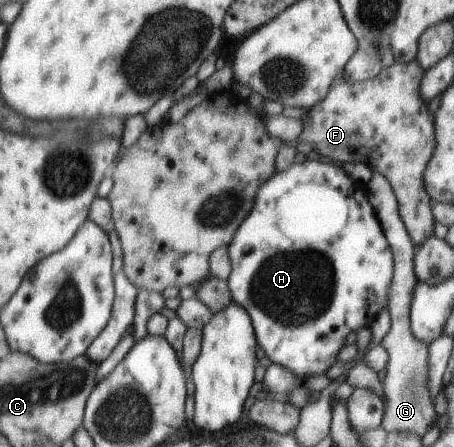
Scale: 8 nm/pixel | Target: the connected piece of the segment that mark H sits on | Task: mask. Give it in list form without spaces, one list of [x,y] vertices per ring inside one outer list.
[[[309,160],[301,162],[301,164],[291,164],[287,170],[276,172],[265,184],[261,184],[249,216],[243,220],[239,230],[235,232],[232,242],[227,246],[232,265],[228,288],[233,301],[249,314],[258,346],[263,348],[265,355],[274,364],[289,368],[293,374],[303,379],[325,374],[338,362],[337,354],[346,344],[347,336],[351,332],[357,333],[361,328],[368,327],[367,324],[374,320],[379,310],[387,308],[389,286],[391,286],[391,276],[393,276],[393,256],[384,236],[383,228],[376,216],[376,211],[369,204],[365,189],[365,185],[355,182],[346,174],[343,166],[337,166],[329,160]]]

